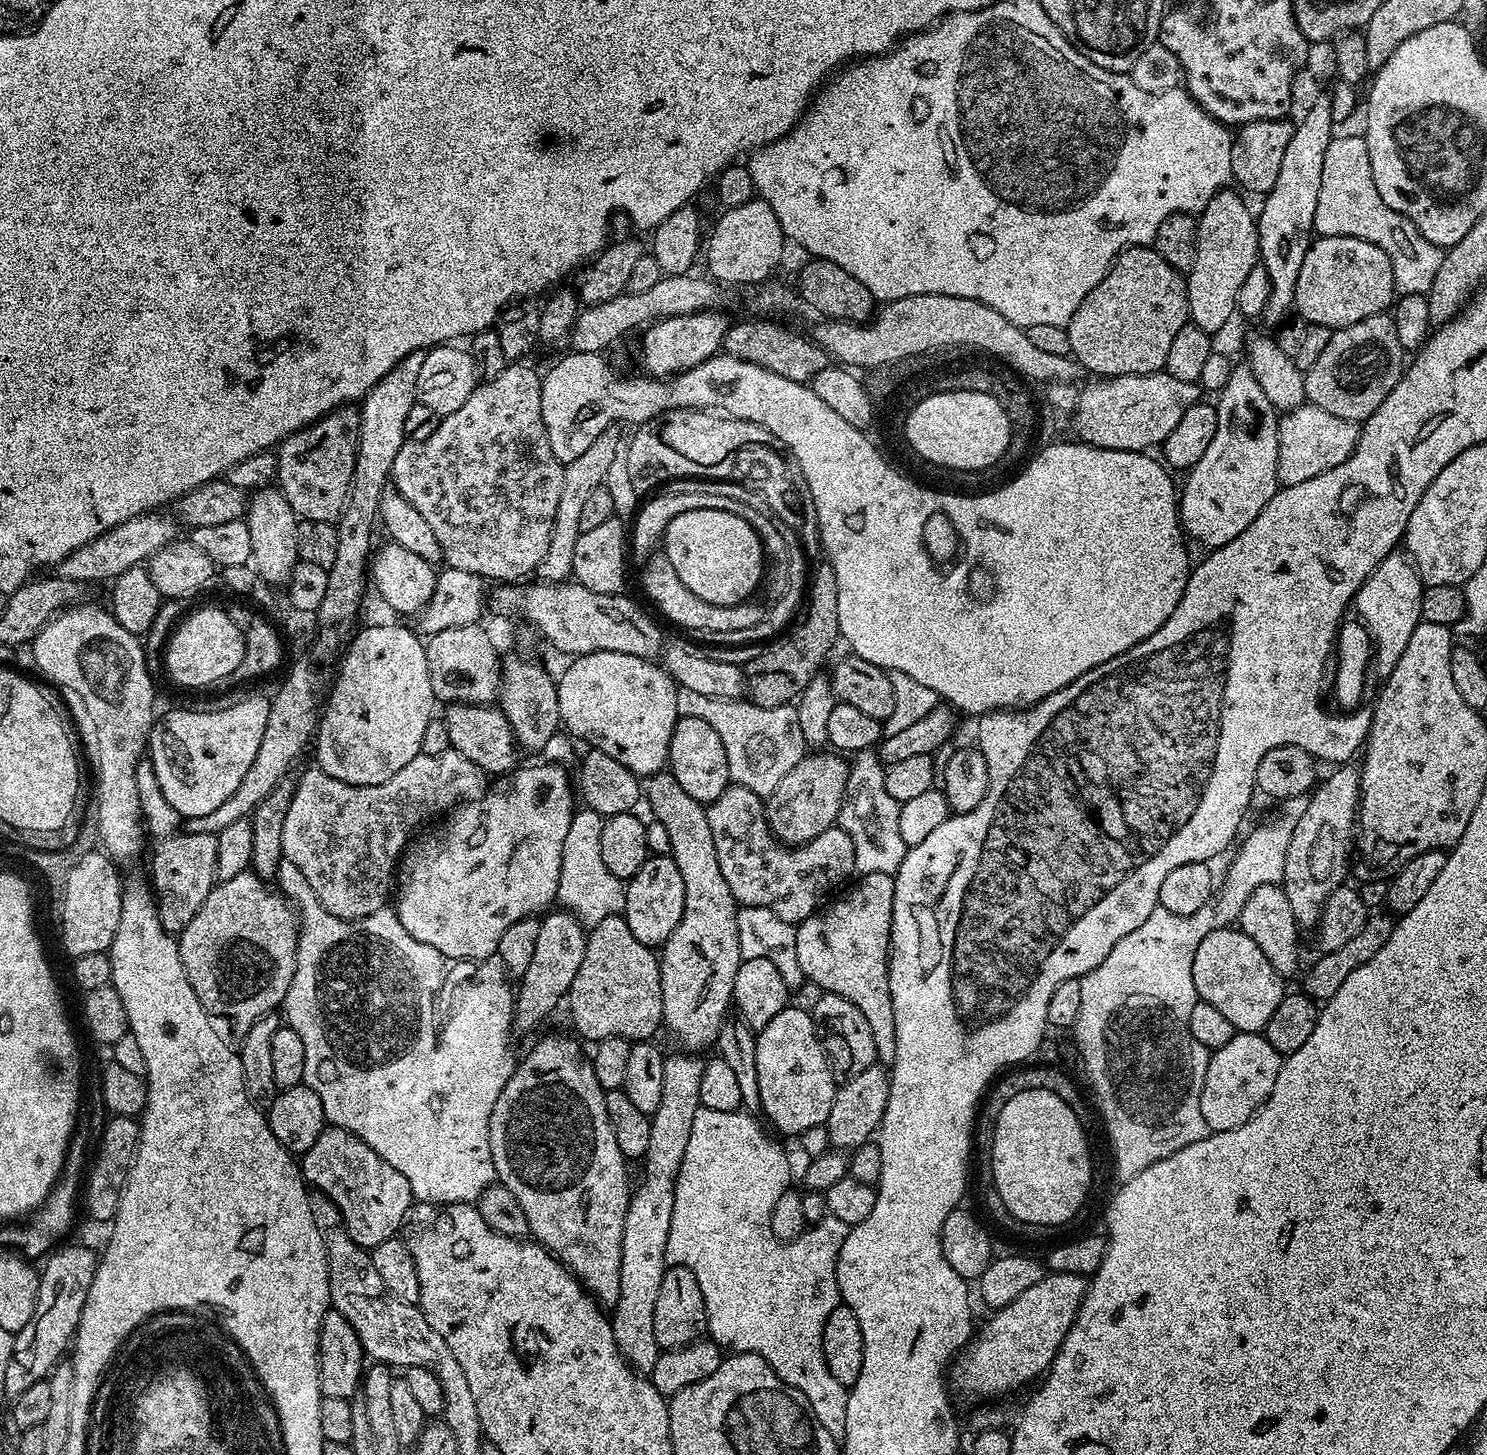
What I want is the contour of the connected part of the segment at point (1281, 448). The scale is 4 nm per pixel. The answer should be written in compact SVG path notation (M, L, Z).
M1307 402L1291 408L1279 417L1278 426L1278 481L1283 486L1306 482L1306 478L1318 478L1334 466L1342 466L1354 450L1360 437L1361 425L1354 420L1338 418L1322 406Z

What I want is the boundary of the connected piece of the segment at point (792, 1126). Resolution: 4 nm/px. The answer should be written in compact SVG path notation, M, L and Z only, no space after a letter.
M789 1006L774 1014L774 1019L756 1033L756 1061L759 1111L768 1115L769 1122L778 1131L796 1138L810 1126L827 1125L838 1085L820 1044L811 1012Z

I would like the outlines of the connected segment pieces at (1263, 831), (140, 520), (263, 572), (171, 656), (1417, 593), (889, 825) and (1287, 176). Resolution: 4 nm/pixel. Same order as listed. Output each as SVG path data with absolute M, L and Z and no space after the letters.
M1306 794L1284 799L1271 818L1258 825L1245 838L1237 854L1230 860L1234 866L1234 902L1246 904L1246 900L1258 886L1280 884L1283 881L1290 838L1293 837L1294 827L1308 805L1309 795Z
M145 514L135 516L118 526L114 526L109 532L92 540L89 544L78 546L58 565L58 574L67 580L77 580L82 586L88 586L95 580L111 582L126 574L126 570L139 568L145 562L151 560L152 555L162 550L166 545L177 539L178 524L171 515Z
M276 486L253 491L248 502L246 519L250 530L251 563L256 573L269 586L287 585L293 578L298 563L298 526L296 525L298 518L290 502L286 502L286 498Z
M200 608L192 612L176 628L164 652L168 676L184 688L208 688L211 684L227 681L242 659L244 635L234 626L227 611L221 608Z
M1404 554L1387 556L1366 578L1364 585L1356 591L1354 612L1358 620L1367 628L1372 639L1370 672L1380 682L1387 680L1389 674L1398 666L1406 646L1410 646L1410 634L1421 624L1422 594L1426 585L1416 572L1416 566Z
M866 750L855 753L847 776L846 794L839 810L837 825L851 835L854 842L856 872L895 875L907 852L900 836L898 820L901 804L886 791L885 765L877 753Z
M1322 94L1310 110L1302 113L1300 121L1295 121L1292 137L1278 166L1278 178L1263 197L1264 205L1256 216L1260 247L1258 262L1266 266L1266 274L1270 274L1270 300L1266 302L1262 320L1273 326L1279 325L1295 305L1298 270L1302 270L1306 250L1314 239L1318 194L1322 194L1322 166L1326 162L1326 150L1334 139L1331 104L1332 96Z

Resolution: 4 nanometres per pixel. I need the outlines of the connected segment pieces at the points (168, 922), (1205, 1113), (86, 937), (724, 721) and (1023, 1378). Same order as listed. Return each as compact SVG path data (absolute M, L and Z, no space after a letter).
M185 830L181 836L168 836L156 848L152 856L150 883L156 897L156 909L162 926L168 932L179 934L190 918L198 912L206 894L217 883L216 838L211 832Z
M1237 1032L1226 1046L1215 1049L1208 1058L1200 1099L1202 1118L1206 1118L1209 1133L1234 1130L1260 1111L1274 1090L1274 1082L1278 1082L1281 1063L1282 1054L1270 1046L1267 1038L1255 1032Z
M103 850L84 852L73 864L67 865L68 873L62 885L64 893L60 896L60 940L69 952L69 957L107 953L114 942L118 930L118 918L122 918L122 876L116 873L117 865L111 856Z
M682 687L676 689L677 717L702 718L702 722L710 725L717 732L718 738L722 738L722 747L726 749L729 781L738 786L746 786L746 790L754 790L754 794L758 794L762 798L769 796L774 790L774 786L778 786L778 782L782 782L782 778L786 778L786 774L790 774L790 770L794 770L794 766L798 766L798 762L806 755L796 711L797 709L792 704L767 708L752 703L748 698L739 700L709 698L707 694L698 694L694 690L686 690Z
M1048 1272L1042 1278L1042 1282L1037 1282L1035 1286L1030 1286L1030 1290L1018 1294L1018 1298L1010 1302L1010 1306L995 1309L991 1313L992 1317L985 1322L984 1329L981 1332L979 1329L975 1339L959 1353L961 1390L992 1400L995 1396L1004 1396L1007 1392L1018 1391L1023 1384L1028 1384L1031 1380L1039 1381L1054 1362L1066 1334L1072 1329L1072 1323L1087 1289L1088 1280L1083 1276Z

